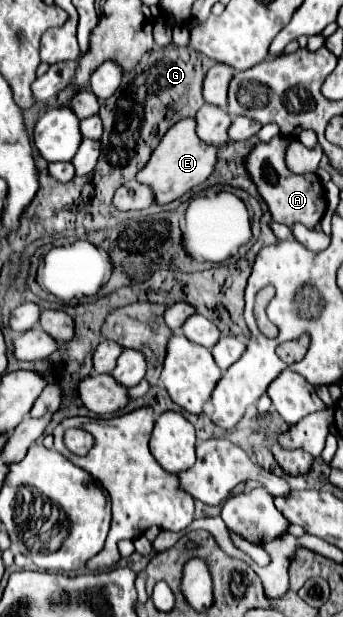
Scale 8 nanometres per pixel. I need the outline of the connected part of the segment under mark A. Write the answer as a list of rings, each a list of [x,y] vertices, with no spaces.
[[[283,134],[275,136],[271,142],[259,142],[253,152],[247,156],[247,170],[253,178],[253,182],[259,188],[259,194],[269,204],[269,212],[275,222],[293,226],[295,222],[315,228],[315,224],[323,218],[327,212],[327,198],[325,188],[317,174],[295,174],[285,164],[285,150],[289,146],[291,138],[283,138]]]

